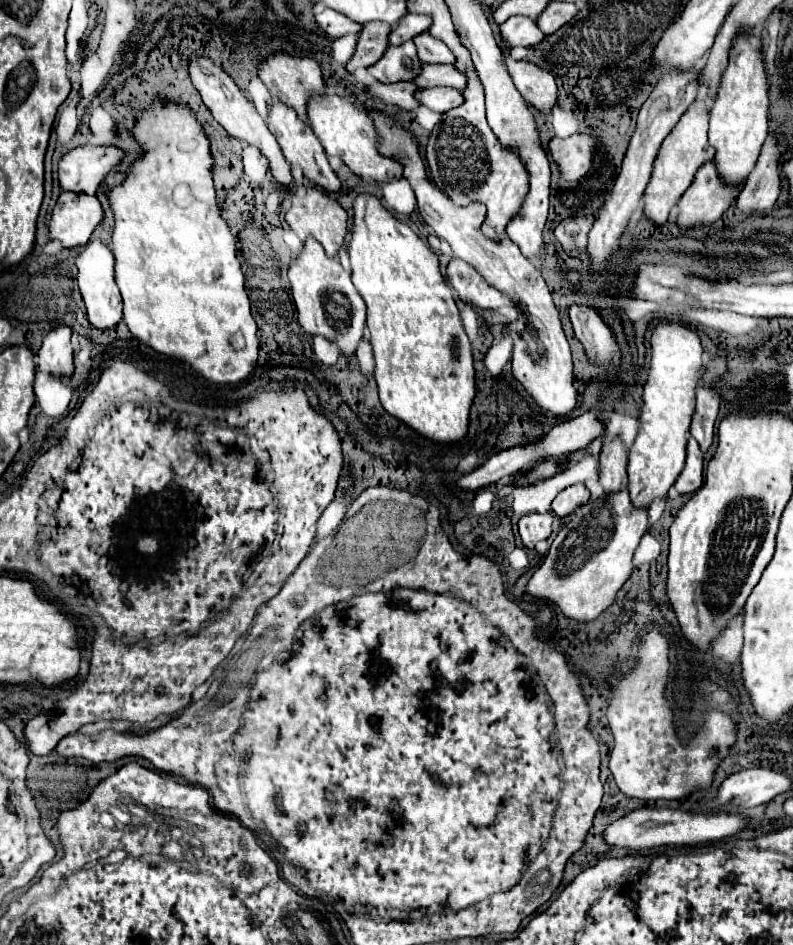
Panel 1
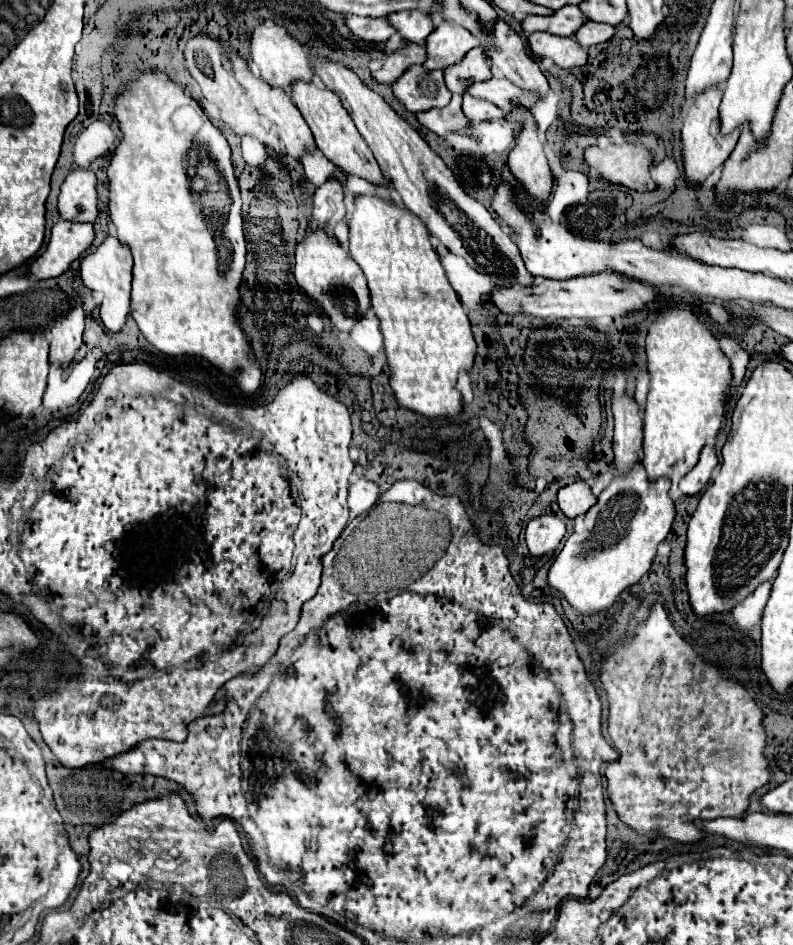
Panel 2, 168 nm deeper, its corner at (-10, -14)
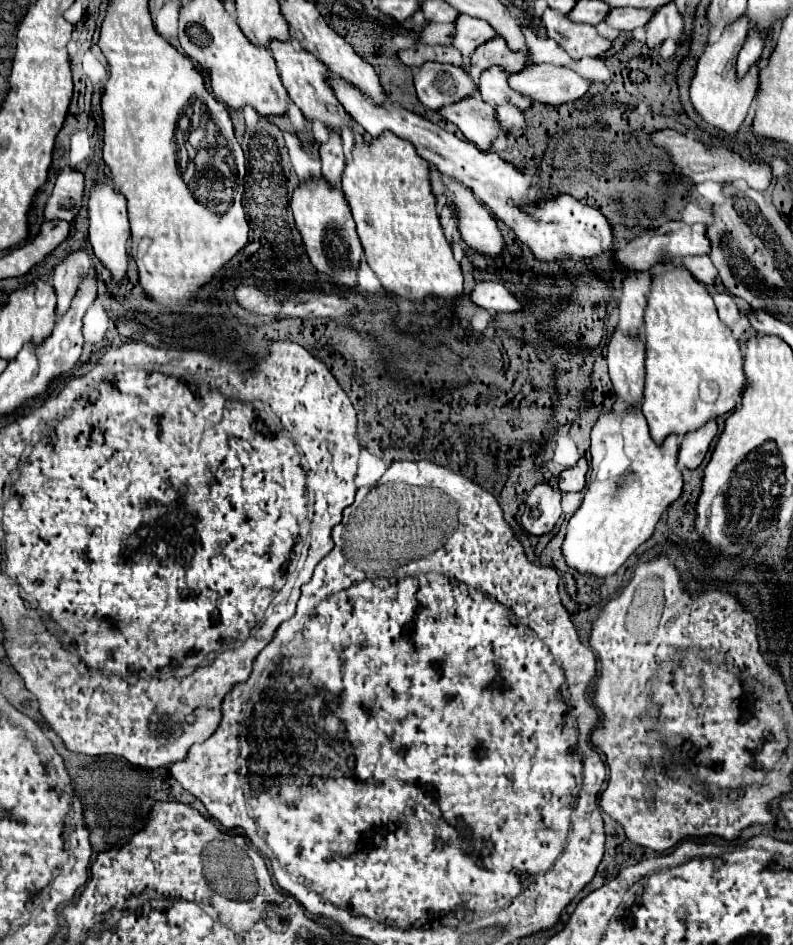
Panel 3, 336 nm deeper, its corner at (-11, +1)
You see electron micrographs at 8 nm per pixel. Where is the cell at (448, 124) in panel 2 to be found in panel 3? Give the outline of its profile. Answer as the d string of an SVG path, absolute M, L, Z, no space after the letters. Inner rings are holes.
M469 97L465 101L447 105L439 113L457 125L467 141L483 151L487 151L499 135L507 135L507 129L501 127L495 109L489 107L481 97Z

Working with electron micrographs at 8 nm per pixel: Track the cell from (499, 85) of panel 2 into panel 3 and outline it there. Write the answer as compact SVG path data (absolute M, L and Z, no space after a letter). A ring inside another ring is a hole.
M529 63L521 73L513 73L509 77L509 85L533 101L563 105L581 99L591 87L591 81L583 79L571 67Z

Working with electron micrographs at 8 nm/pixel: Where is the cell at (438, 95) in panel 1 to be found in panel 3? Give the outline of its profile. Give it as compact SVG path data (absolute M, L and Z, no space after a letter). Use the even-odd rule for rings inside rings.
M493 65L491 69L487 69L479 81L479 95L483 97L483 101L491 103L491 105L513 103L515 107L519 107L523 111L529 109L533 105L533 101L529 97L523 97L521 93L515 93L507 85L507 77L509 77L509 73L503 67Z

